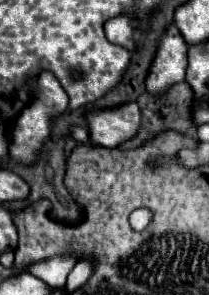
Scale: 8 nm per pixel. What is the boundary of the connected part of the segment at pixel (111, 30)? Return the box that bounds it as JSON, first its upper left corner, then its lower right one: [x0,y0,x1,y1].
[105,17,135,51]

